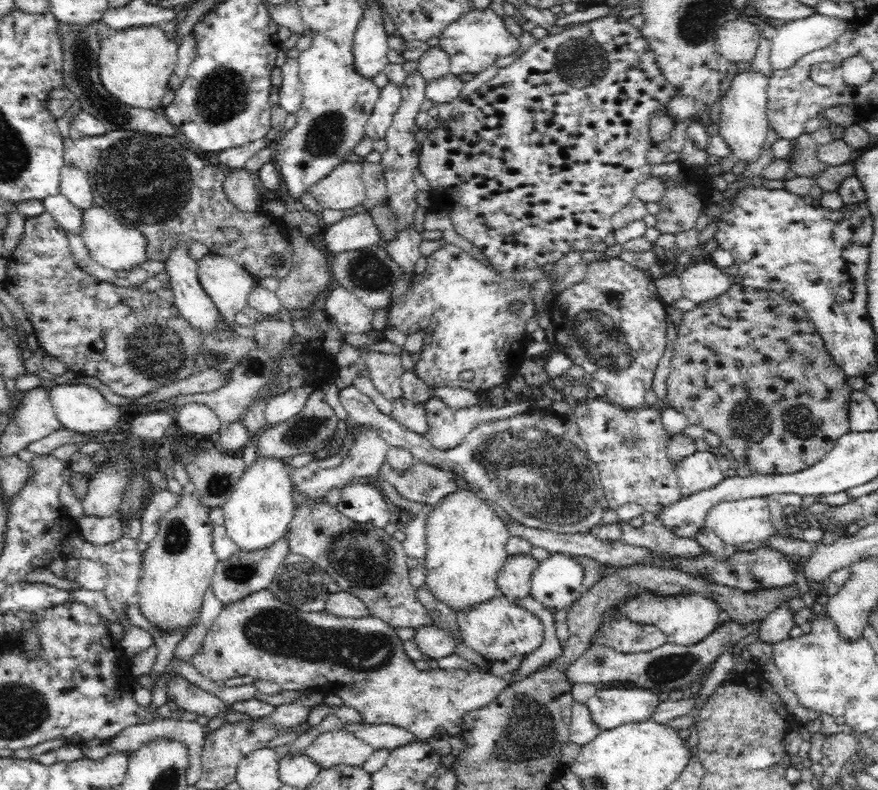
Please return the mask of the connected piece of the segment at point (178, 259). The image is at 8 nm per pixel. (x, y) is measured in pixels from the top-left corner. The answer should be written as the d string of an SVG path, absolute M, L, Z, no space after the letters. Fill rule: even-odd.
M182 242L176 248L172 248L168 260L164 260L164 271L170 277L167 285L174 294L174 305L178 307L180 315L188 321L195 329L203 332L203 334L210 334L212 330L216 330L216 326L220 324L220 315L218 307L210 299L210 296L204 291L197 275L198 263L192 259L188 254L188 243Z

